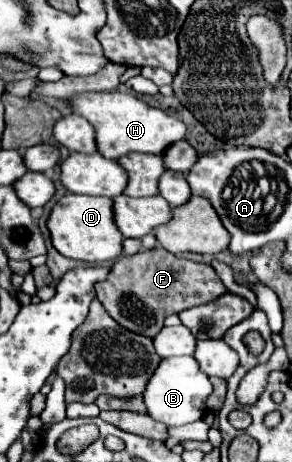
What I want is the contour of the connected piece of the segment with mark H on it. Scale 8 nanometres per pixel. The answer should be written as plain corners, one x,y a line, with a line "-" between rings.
101,91
81,93
73,97
73,111
83,115
97,133
97,149
107,159
119,159
131,151
141,153
163,153
167,147
185,137
185,123
163,113
161,109
149,107
131,93

